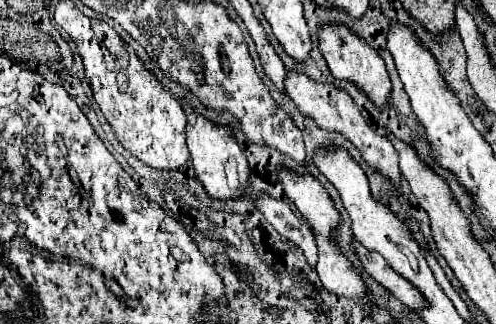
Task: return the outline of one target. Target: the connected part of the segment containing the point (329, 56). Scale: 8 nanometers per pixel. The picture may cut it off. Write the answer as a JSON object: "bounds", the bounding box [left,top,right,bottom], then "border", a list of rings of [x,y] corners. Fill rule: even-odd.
{"bounds":[319,26,391,110],"border":[[[323,26],[319,30],[319,48],[327,60],[327,66],[331,74],[337,80],[353,82],[377,110],[383,110],[389,106],[391,100],[391,80],[385,70],[383,58],[359,36],[355,36],[347,26]]]}

